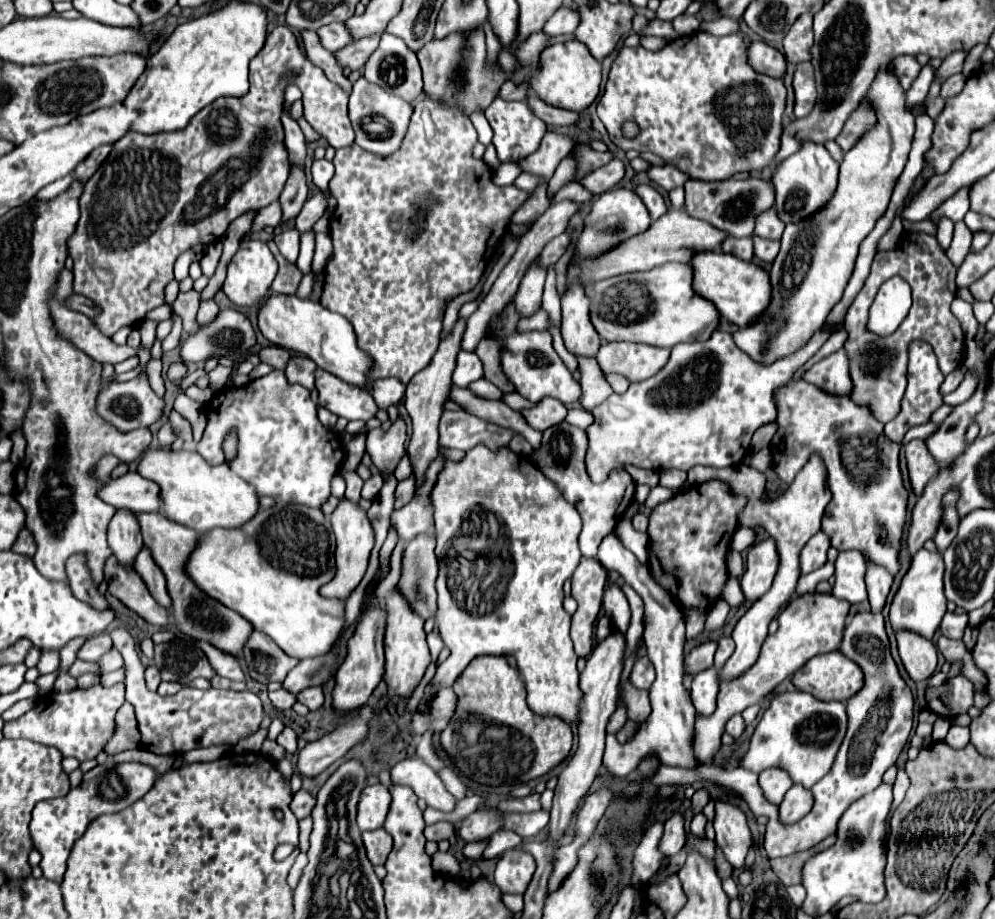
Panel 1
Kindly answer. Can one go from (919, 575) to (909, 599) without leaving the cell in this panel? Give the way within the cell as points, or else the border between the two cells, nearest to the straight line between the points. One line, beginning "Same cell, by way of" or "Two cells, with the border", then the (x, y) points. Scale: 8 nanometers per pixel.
Same cell, by way of (911, 587)

